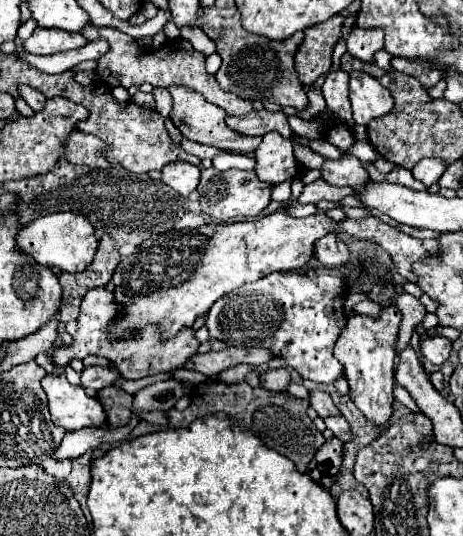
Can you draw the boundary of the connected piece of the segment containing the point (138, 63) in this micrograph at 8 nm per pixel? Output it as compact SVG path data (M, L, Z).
M88 25L82 35L88 39L88 41L96 41L96 39L106 39L110 49L106 55L102 55L98 61L96 61L96 71L108 71L112 75L118 77L120 85L122 87L140 87L142 83L150 83L154 87L172 87L172 85L186 85L188 89L194 89L198 93L202 93L210 103L214 105L220 105L228 115L242 115L244 113L250 113L252 111L252 101L246 101L246 99L240 99L236 97L234 93L226 93L218 87L214 75L206 73L204 69L204 55L200 51L196 51L192 47L192 43L188 39L178 39L174 43L168 43L164 45L162 49L158 51L144 51L136 45L136 39L134 37L128 37L126 33L120 33L112 27L94 27L94 25Z

